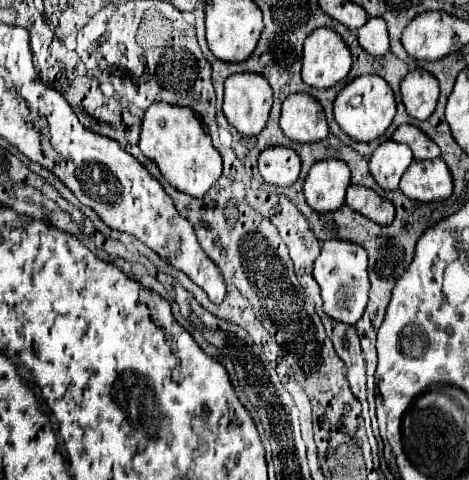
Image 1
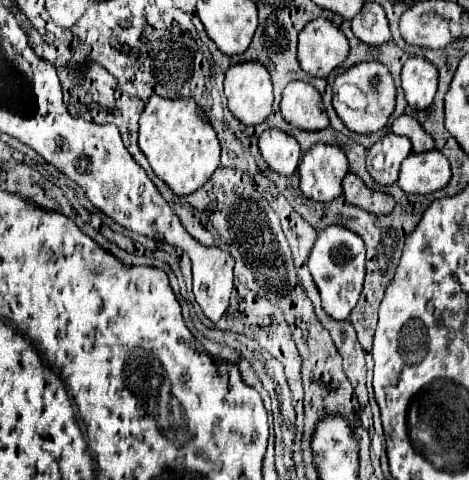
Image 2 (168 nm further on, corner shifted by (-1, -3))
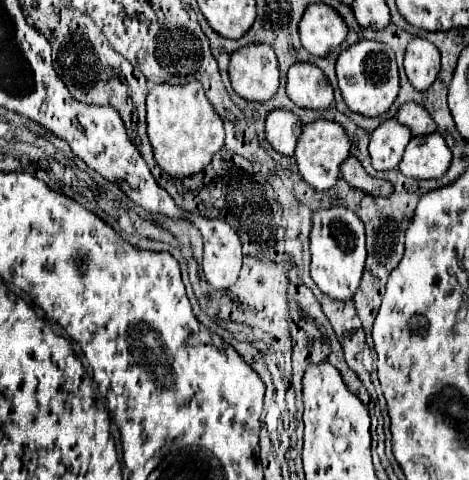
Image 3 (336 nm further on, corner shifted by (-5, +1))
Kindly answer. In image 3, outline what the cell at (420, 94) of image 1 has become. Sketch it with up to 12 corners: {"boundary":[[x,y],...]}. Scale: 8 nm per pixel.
{"boundary":[[414,38],[404,68],[416,90],[426,90],[440,72],[440,52]]}

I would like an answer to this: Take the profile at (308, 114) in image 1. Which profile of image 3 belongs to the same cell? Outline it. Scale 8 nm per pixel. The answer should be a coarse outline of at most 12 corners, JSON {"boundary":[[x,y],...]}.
{"boundary":[[308,62],[290,66],[286,92],[300,108],[334,102],[326,74]]}

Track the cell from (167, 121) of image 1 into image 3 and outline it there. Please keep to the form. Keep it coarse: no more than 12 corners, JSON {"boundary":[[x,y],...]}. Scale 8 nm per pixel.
{"boundary":[[200,82],[146,98],[160,168],[202,172],[224,124]]}

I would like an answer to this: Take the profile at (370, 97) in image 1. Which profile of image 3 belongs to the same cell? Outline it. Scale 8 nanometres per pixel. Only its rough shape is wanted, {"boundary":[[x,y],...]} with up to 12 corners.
{"boundary":[[388,44],[340,52],[338,84],[352,112],[382,116],[398,96]]}

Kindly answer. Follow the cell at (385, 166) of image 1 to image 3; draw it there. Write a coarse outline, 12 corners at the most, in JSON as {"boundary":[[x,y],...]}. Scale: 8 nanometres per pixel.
{"boundary":[[384,120],[370,134],[376,170],[400,164],[412,132]]}

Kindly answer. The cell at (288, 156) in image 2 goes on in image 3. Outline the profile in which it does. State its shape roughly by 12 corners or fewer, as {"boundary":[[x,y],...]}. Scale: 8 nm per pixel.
{"boundary":[[290,110],[266,116],[266,140],[292,156],[302,122]]}

